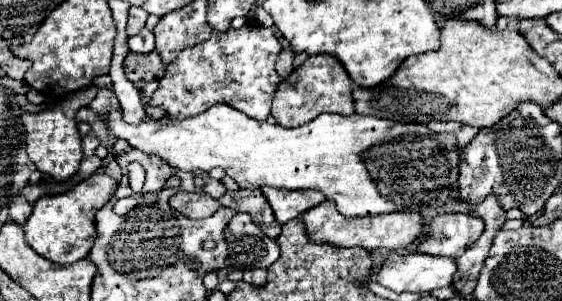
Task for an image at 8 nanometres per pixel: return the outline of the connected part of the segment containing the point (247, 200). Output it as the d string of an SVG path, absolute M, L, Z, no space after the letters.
M238 190L238 192L226 192L220 200L220 206L234 208L236 212L246 212L256 220L256 224L262 228L262 232L268 238L278 238L280 224L274 220L274 212L260 190Z

